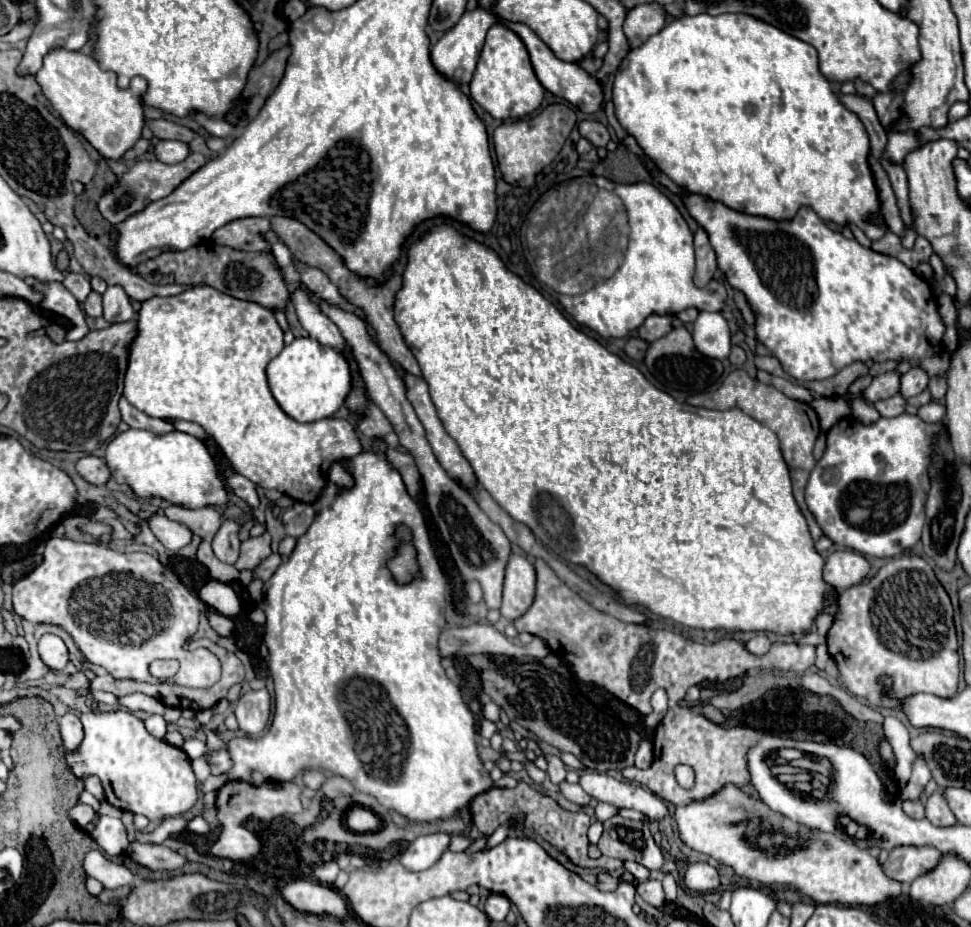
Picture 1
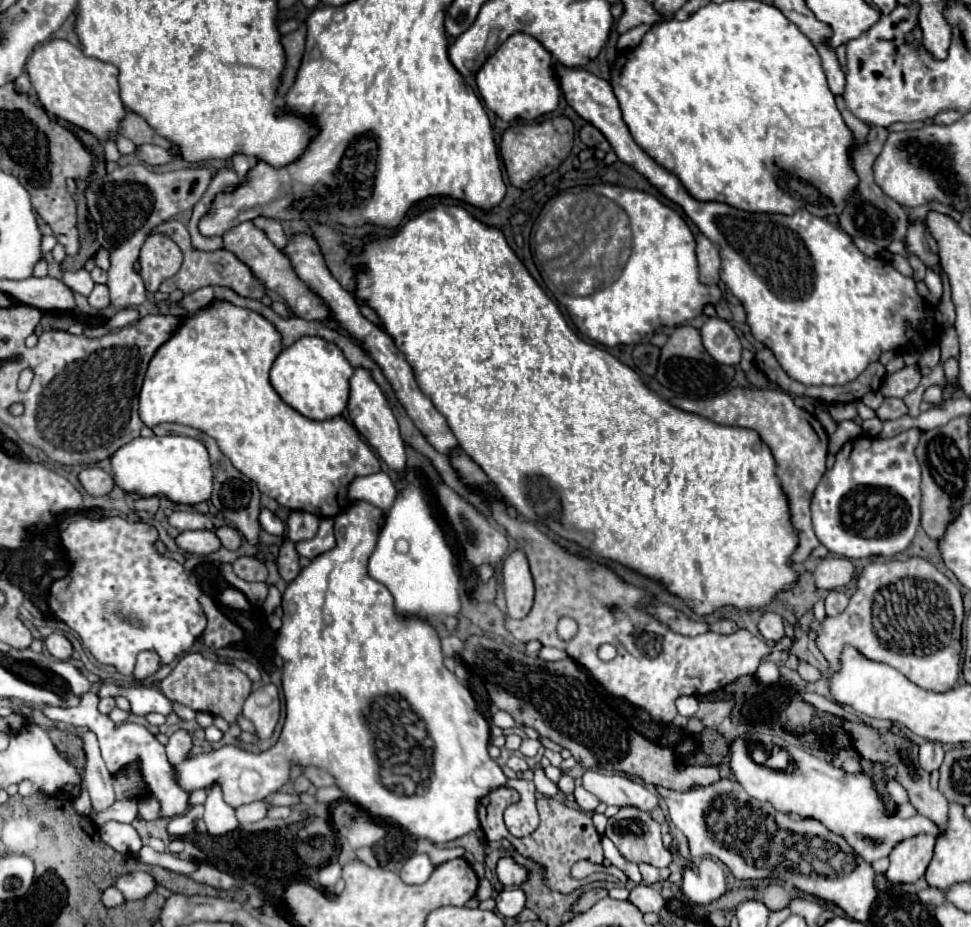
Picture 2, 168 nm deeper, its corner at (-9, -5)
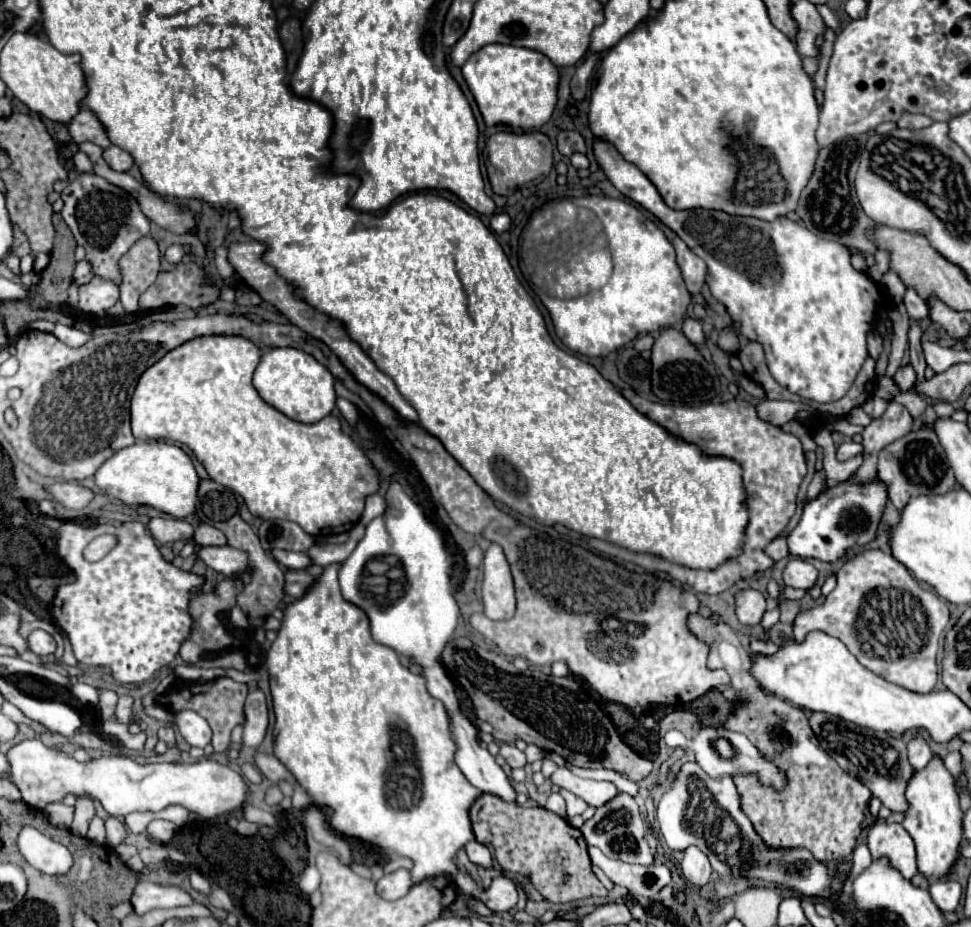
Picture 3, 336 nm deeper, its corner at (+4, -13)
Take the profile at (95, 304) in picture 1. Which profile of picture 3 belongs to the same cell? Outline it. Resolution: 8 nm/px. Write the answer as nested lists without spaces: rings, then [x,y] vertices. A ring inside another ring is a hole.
[[[93,277],[89,283],[79,287],[79,309],[83,313],[103,313],[111,309],[119,301],[119,289],[117,283],[103,279],[103,277]]]

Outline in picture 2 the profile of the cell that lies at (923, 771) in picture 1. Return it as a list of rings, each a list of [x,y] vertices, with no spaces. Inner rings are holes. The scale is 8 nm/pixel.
[[[924,743],[920,745],[920,753],[918,753],[918,765],[932,773],[934,769],[938,769],[942,765],[944,759],[944,749],[940,743]]]

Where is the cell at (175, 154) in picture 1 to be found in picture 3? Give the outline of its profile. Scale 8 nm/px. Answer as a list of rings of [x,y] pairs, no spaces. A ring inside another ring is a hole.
[[[111,145],[103,151],[103,159],[107,161],[107,165],[113,171],[129,171],[133,165],[133,157],[115,145]]]

